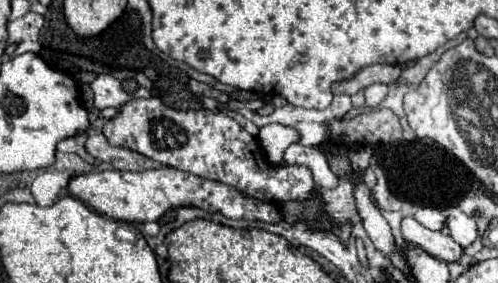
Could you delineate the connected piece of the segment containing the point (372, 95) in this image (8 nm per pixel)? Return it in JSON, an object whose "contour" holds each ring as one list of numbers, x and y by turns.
{"contour":[[375,84,375,86,365,88,367,106,369,106,369,108,377,108,377,106,383,102,383,98,387,96,387,90,389,90,387,84]]}

